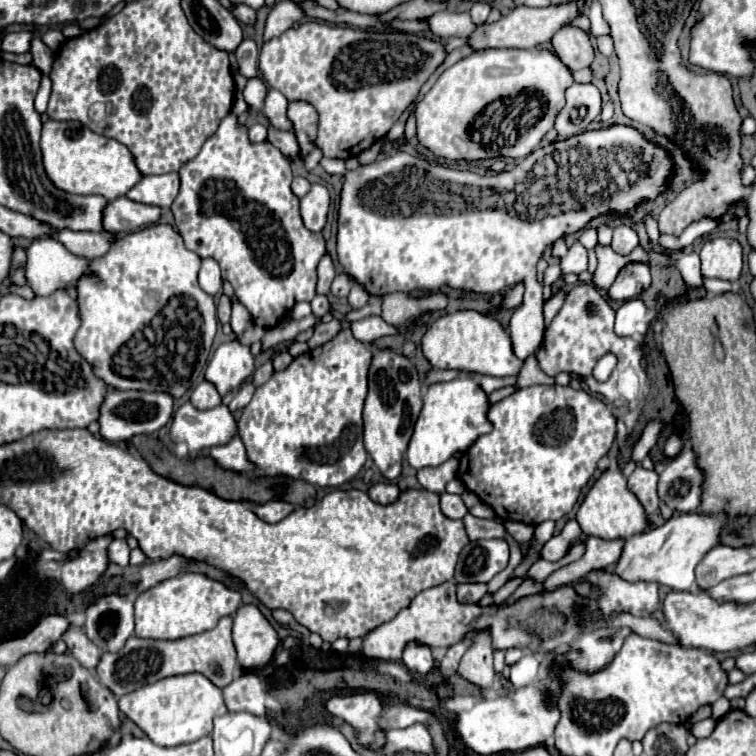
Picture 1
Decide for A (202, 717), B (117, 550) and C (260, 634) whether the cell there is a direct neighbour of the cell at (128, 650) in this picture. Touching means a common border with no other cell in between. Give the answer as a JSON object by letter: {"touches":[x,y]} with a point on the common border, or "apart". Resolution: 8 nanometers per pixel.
{"A":{"touches":[174,675]},"B":"apart","C":{"touches":[231,633]}}

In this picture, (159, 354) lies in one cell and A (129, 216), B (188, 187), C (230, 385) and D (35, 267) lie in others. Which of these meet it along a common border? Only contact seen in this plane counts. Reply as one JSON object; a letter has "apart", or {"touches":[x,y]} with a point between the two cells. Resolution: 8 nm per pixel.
{"A":{"touches":[138,228]},"B":{"touches":[185,245]},"C":{"touches":[207,362]},"D":{"touches":[86,274]}}

